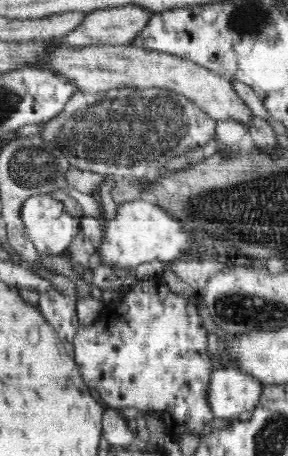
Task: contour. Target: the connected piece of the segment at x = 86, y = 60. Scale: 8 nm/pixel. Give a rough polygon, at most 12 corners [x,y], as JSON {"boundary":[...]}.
{"boundary":[[126,45],[54,48],[50,68],[80,92],[161,88],[209,119],[255,114],[230,80]]}

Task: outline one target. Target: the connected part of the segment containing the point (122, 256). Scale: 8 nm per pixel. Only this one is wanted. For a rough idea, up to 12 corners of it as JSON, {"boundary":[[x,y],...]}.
{"boundary":[[139,198],[104,219],[102,265],[135,270],[198,244]]}

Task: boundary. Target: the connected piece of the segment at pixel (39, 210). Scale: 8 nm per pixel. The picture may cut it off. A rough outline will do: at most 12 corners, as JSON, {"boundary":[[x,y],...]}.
{"boundary":[[33,194],[19,214],[41,255],[68,254],[84,220],[64,200]]}

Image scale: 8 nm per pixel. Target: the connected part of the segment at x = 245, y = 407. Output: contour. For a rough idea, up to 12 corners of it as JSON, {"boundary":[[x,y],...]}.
{"boundary":[[240,365],[216,369],[208,401],[216,417],[250,412],[264,384]]}

